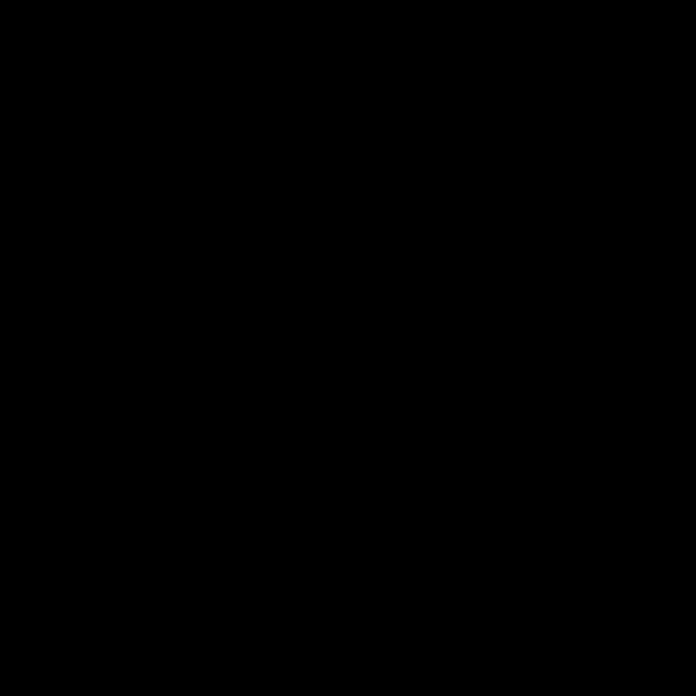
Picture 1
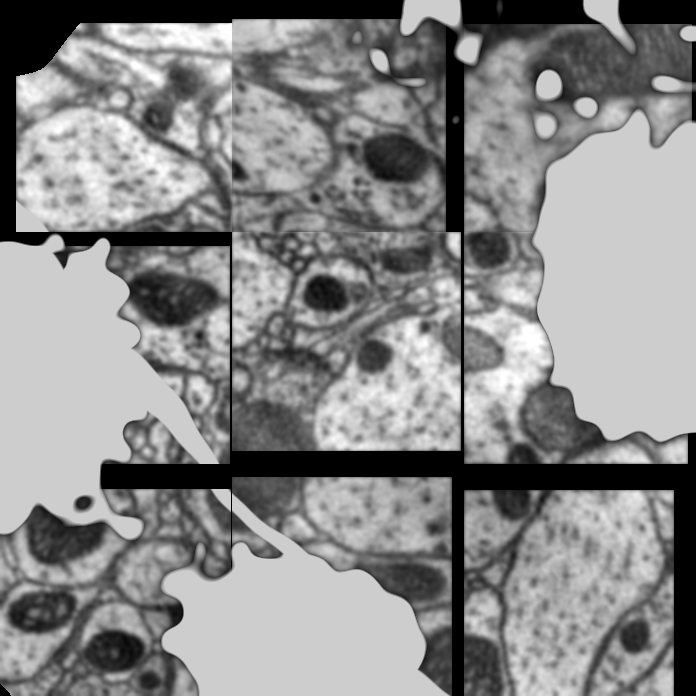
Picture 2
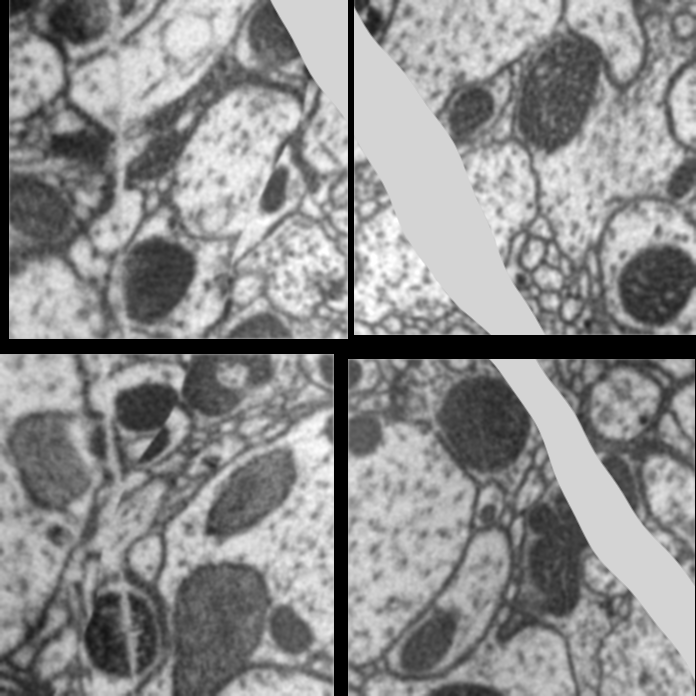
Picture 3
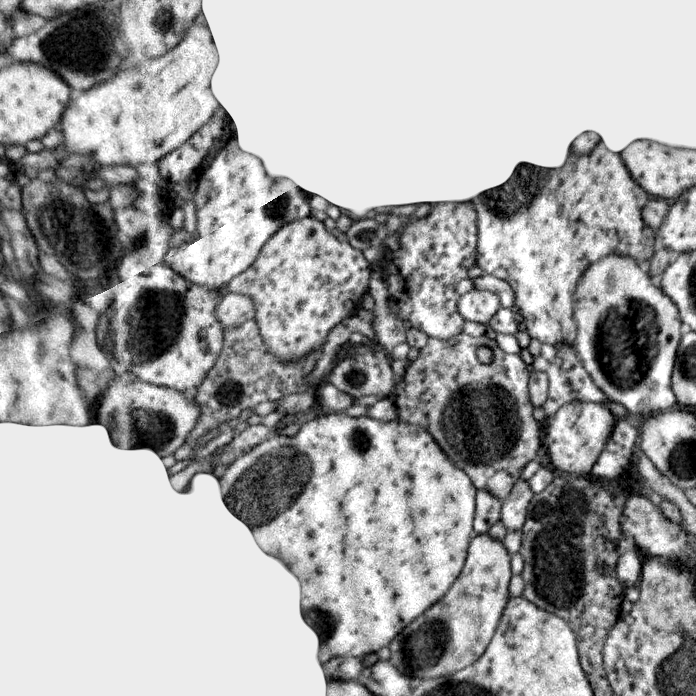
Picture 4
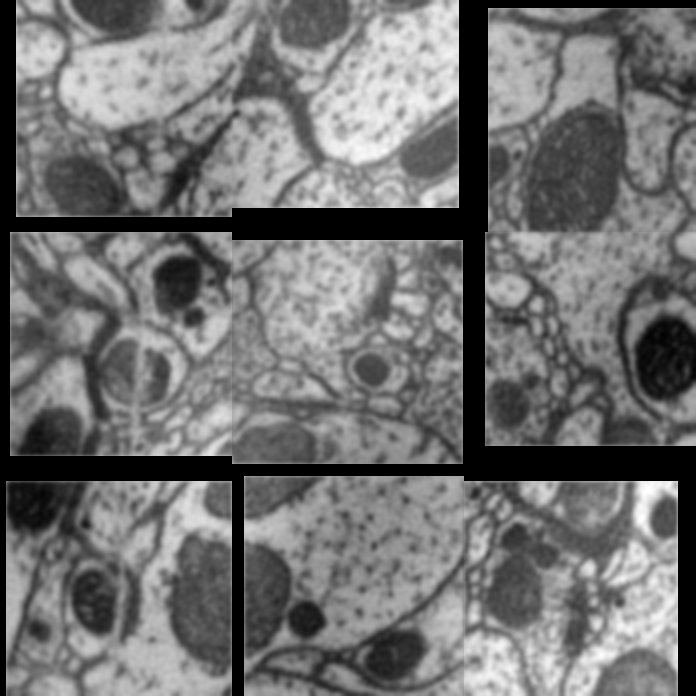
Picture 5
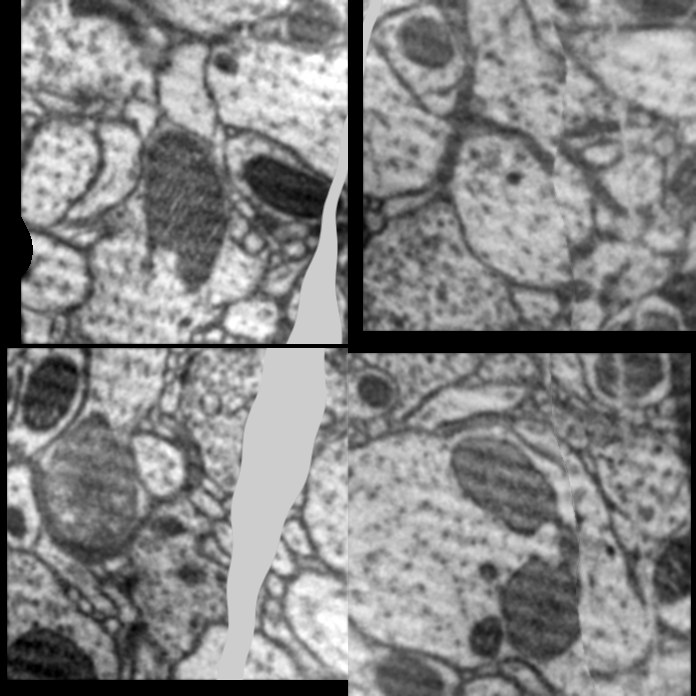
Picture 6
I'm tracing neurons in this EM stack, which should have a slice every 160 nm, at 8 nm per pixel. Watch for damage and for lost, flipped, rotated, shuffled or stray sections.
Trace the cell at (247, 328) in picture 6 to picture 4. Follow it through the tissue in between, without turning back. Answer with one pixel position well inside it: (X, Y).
(476, 306)

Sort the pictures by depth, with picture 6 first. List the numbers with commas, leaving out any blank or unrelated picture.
6, 5, 4, 3, 2

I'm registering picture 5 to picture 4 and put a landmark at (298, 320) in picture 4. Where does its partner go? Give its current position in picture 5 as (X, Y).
(312, 305)

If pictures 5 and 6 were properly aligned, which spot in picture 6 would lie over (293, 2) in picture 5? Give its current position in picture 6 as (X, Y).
(439, 25)

